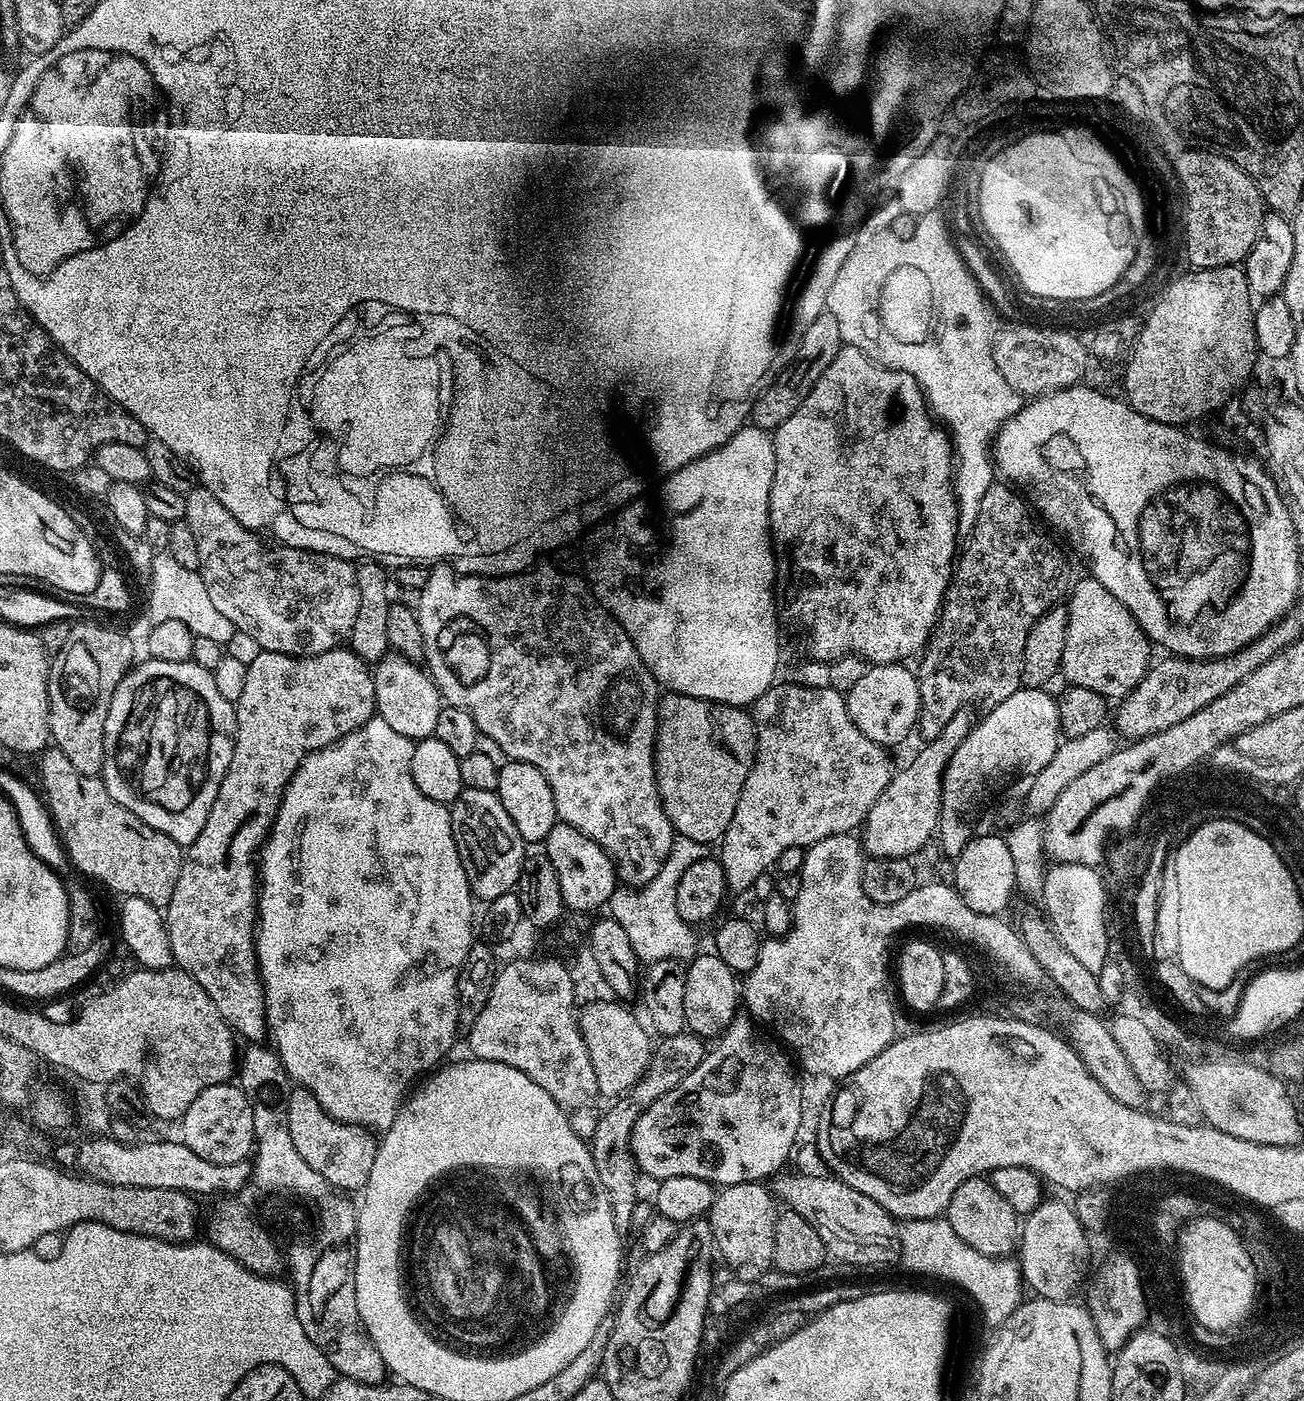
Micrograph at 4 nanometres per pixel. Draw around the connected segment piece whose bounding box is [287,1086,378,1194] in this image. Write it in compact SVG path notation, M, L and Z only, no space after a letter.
M296 1086L287 1097L290 1142L294 1142L294 1150L298 1150L308 1165L318 1170L318 1174L322 1174L322 1178L326 1178L326 1182L333 1188L348 1194L359 1193L374 1167L377 1137L367 1128L343 1124L330 1118L330 1114L322 1110L318 1098L314 1098L310 1090Z

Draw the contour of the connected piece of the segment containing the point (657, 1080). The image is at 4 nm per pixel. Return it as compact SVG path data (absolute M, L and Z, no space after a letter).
M687 1030L676 1036L663 1037L655 1045L642 1078L627 1094L613 1103L616 1105L609 1112L607 1109L601 1115L598 1126L590 1138L594 1166L598 1170L599 1180L602 1181L602 1190L606 1190L610 1210L614 1213L614 1226L618 1226L621 1234L627 1233L632 1228L634 1206L642 1196L639 1186L636 1185L638 1169L636 1160L632 1157L632 1127L645 1108L650 1107L658 1098L662 1098L662 1094L674 1090L674 1086L678 1086L678 1082L682 1082L682 1078L686 1078L686 1074L690 1074L690 1070L696 1068L698 1059L696 1044L698 1044L698 1037Z

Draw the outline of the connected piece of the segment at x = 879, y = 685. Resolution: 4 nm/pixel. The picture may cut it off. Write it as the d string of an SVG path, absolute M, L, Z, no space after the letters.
M903 663L871 665L854 690L846 694L846 699L854 726L858 726L870 742L889 750L895 749L895 744L902 743L914 732L920 719L920 682L917 673Z

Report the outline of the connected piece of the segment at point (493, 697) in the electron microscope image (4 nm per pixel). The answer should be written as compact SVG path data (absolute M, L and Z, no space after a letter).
M446 564L435 565L420 589L421 602L415 609L418 626L422 632L422 660L428 675L440 692L443 703L450 708L466 710L466 714L474 718L480 735L494 738L494 742L498 742L508 760L526 762L542 770L554 794L554 806L559 823L574 826L574 830L598 842L598 846L604 848L604 853L615 864L616 875L621 885L632 890L642 888L651 882L658 870L662 870L674 843L672 823L666 818L666 810L662 806L656 785L656 725L660 718L662 688L657 684L654 674L650 674L646 662L642 662L626 630L604 609L595 591L589 585L587 588L579 580L579 575L561 572L555 566L539 568L514 576L459 576L455 567Z

